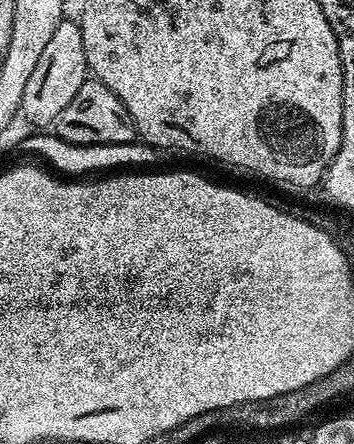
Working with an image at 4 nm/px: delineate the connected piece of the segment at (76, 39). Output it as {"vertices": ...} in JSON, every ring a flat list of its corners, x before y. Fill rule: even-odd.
{"vertices":[[75,19,61,20,53,36,42,50,39,61,22,93,20,112,32,124,55,125,59,116,70,105,81,89,84,80,90,76,86,62,86,50,82,46,82,30]]}

